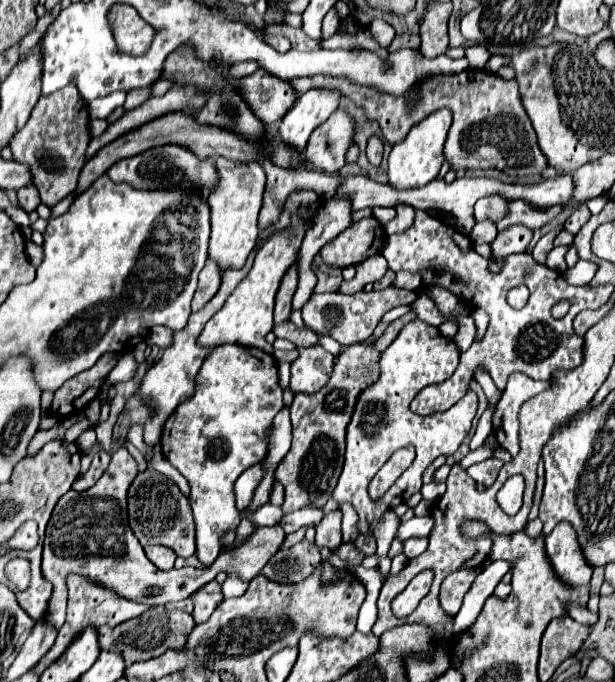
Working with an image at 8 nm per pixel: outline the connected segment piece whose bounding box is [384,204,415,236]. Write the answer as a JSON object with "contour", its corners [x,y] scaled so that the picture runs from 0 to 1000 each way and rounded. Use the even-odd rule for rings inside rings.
{"contour":[[[649,299],[644,304],[644,311],[646,314],[641,323],[624,330],[624,339],[629,346],[657,340],[672,328],[675,309],[670,304]]]}

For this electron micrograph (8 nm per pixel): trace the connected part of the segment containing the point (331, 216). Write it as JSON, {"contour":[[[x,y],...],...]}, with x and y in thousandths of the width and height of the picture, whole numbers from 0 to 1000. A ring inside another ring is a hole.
{"contour":[[[533,293],[520,302],[517,314],[511,317],[507,328],[498,337],[488,364],[488,381],[485,381],[488,413],[475,440],[475,455],[488,455],[501,443],[501,434],[511,425],[514,405],[507,399],[507,378],[520,370],[520,364],[530,355],[537,355],[569,331],[569,314],[572,308],[566,305],[566,299],[559,299],[559,293]]]}

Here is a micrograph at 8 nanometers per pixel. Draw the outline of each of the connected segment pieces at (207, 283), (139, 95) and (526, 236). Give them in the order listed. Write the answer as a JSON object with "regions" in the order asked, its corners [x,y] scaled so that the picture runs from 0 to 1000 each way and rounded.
{"regions":[[[[335,387],[325,399],[325,411],[322,411],[322,422],[319,431],[312,437],[312,457],[325,455],[358,422],[358,396],[351,396],[351,387]]],[[[247,123],[237,126],[237,129],[228,129],[228,132],[208,135],[208,144],[205,144],[205,150],[202,150],[202,161],[215,161],[215,158],[228,155],[228,152],[237,150],[244,141],[247,141]]],[[[833,331],[813,340],[797,361],[803,378],[820,378],[839,370],[855,370],[859,358],[862,358],[862,337],[852,331]]]]}

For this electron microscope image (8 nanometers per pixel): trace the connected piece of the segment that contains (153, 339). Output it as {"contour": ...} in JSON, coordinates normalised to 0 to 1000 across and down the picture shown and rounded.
{"contour":[[[250,478],[237,496],[237,504],[241,507],[260,507],[260,510],[270,510],[280,499],[280,484],[270,481],[270,478]]]}

